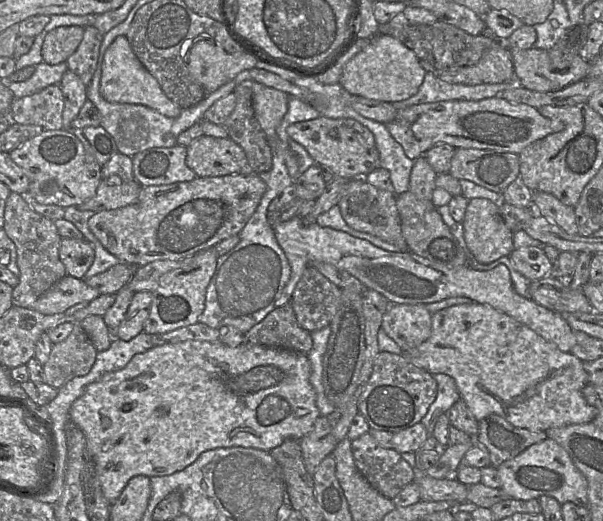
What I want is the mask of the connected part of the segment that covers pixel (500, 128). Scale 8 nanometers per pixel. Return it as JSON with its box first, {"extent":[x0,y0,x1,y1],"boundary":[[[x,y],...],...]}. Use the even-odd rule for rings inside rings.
{"extent":[386,96,565,160],"boundary":[[[501,96],[479,101],[449,100],[405,107],[398,110],[395,119],[386,127],[412,160],[438,144],[449,144],[456,149],[487,149],[519,155],[530,144],[565,129],[563,122],[543,117],[538,109],[511,103]]]}

